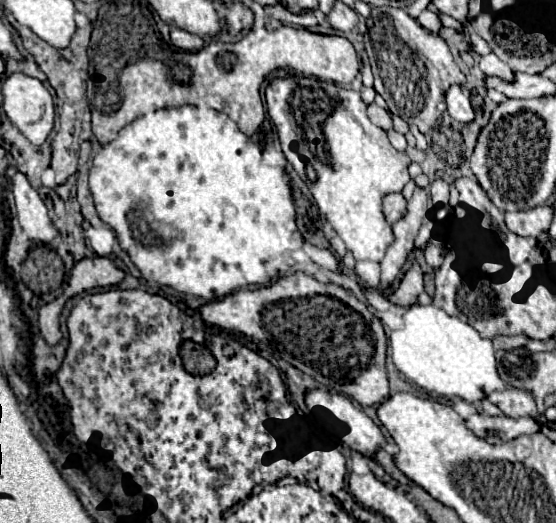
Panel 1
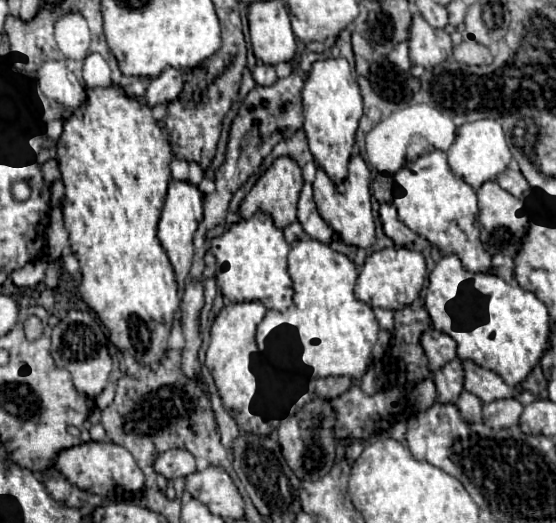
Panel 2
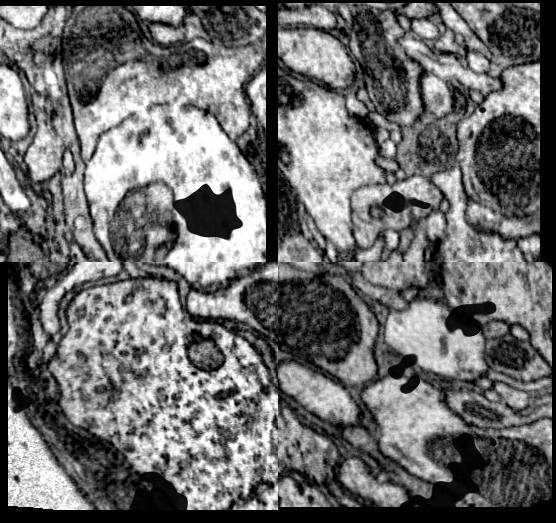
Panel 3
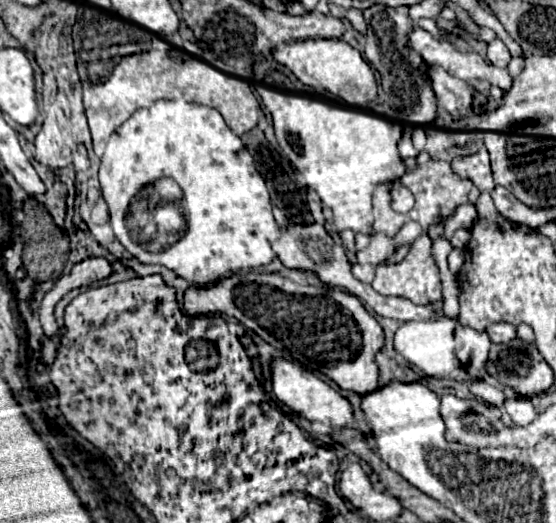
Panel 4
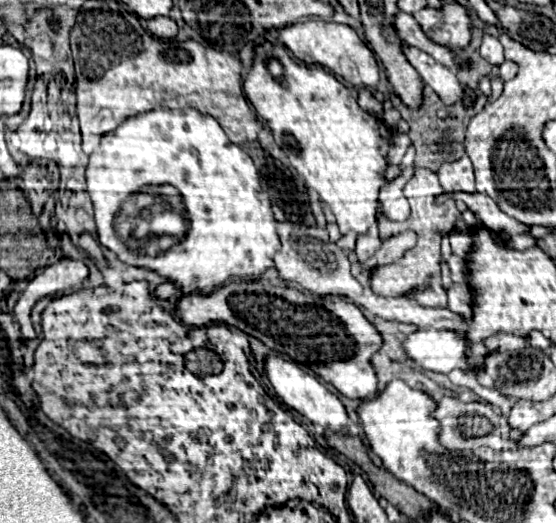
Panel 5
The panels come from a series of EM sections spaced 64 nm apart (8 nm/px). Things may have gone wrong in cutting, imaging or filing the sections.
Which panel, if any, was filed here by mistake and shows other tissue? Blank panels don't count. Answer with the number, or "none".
2

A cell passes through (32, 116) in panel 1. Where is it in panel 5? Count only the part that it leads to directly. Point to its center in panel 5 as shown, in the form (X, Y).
(3, 71)

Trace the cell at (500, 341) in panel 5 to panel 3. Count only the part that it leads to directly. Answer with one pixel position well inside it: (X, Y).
(496, 330)

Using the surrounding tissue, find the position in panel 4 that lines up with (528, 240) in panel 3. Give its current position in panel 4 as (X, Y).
(553, 224)

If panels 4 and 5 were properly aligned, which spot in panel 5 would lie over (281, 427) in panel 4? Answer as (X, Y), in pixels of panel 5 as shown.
(294, 430)

